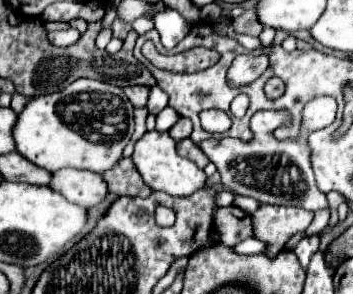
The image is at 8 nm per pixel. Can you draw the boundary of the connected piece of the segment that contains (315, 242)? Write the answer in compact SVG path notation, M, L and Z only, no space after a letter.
M317 235L315 237L307 237L307 239L303 239L297 245L295 255L297 255L297 259L299 259L299 263L301 263L303 269L309 265L309 259L311 259L311 255L317 253L317 249L319 249L319 237Z

